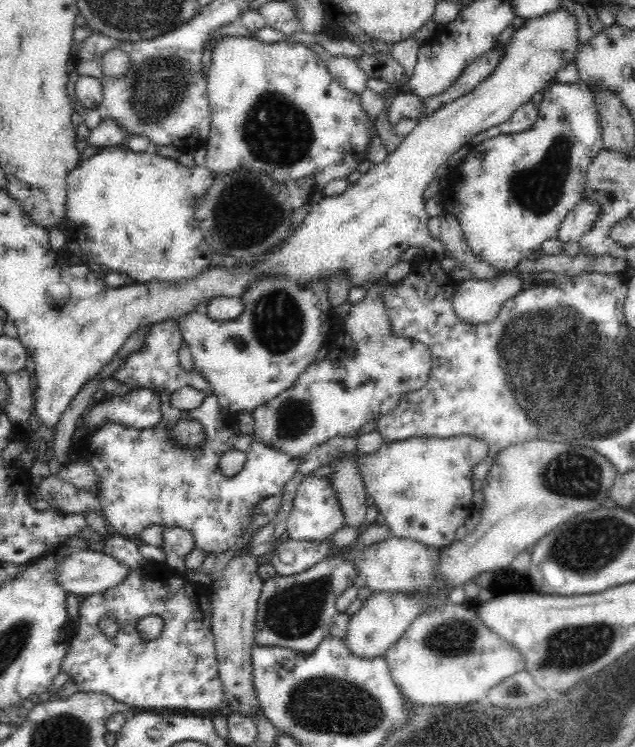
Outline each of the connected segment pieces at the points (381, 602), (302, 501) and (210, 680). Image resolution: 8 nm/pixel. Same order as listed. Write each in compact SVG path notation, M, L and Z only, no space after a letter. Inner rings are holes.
M376 593L364 601L363 608L351 616L347 628L347 635L343 640L350 653L366 659L383 656L391 646L404 634L408 625L426 610L426 599L422 595L390 595Z
M311 474L303 478L296 491L293 507L286 524L285 531L288 533L288 539L298 542L324 542L326 538L330 538L336 531L345 526L342 509L336 501L336 495L334 495L328 479Z
M109 542L104 545L102 553L114 557L126 566L128 572L118 584L104 592L90 594L80 604L79 620L73 628L73 639L62 662L62 671L76 682L79 692L110 696L117 703L128 704L140 711L228 712L228 708L224 707L226 696L219 678L215 653L210 584L199 586L164 563L147 561L135 546ZM145 616L159 616L164 621L162 632L152 640L144 640L136 630L138 621ZM102 619L114 619L118 623L116 636L108 638L104 634L99 625Z

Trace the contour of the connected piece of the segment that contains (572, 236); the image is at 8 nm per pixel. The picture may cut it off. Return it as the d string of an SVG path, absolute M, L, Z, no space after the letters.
M582 199L582 202L576 206L561 222L557 233L557 240L562 243L578 243L582 236L591 230L592 224L600 215L600 208L596 204L587 202Z

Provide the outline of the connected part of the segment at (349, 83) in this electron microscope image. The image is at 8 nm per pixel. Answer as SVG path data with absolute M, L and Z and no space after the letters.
M330 56L326 61L332 78L335 78L344 88L358 96L367 89L369 76L360 68L353 57Z

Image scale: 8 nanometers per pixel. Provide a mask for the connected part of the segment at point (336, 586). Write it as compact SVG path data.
M374 522L370 526L360 528L358 537L342 552L336 552L320 560L308 570L292 576L277 574L270 580L263 581L263 589L258 601L256 628L258 630L255 644L288 648L300 653L312 653L320 641L328 634L334 615L339 612L336 599L348 587L358 585L359 572L355 560L351 558L354 551L363 551L371 544L382 542L392 537L387 524Z

